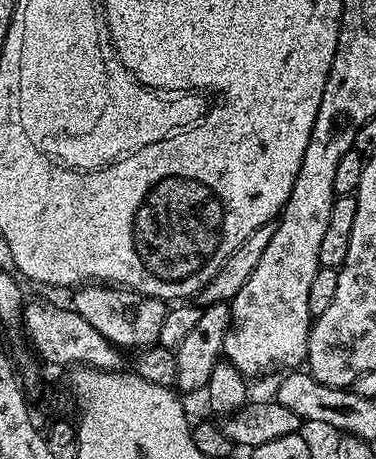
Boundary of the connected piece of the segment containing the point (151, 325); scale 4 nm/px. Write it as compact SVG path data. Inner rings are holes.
M96 284L91 288L80 288L70 301L71 309L82 316L93 328L98 328L108 342L125 351L139 352L158 343L158 332L162 332L162 324L166 320L169 307L161 298L146 298L132 290L117 288L107 284Z

